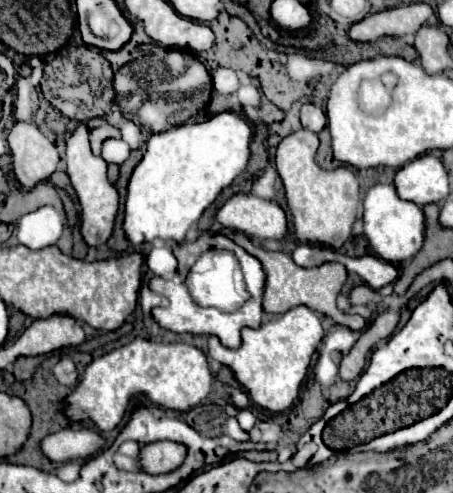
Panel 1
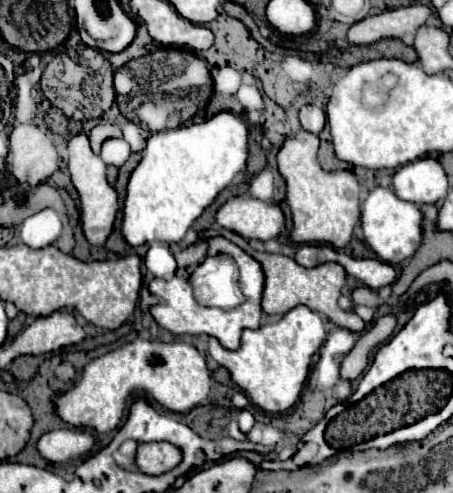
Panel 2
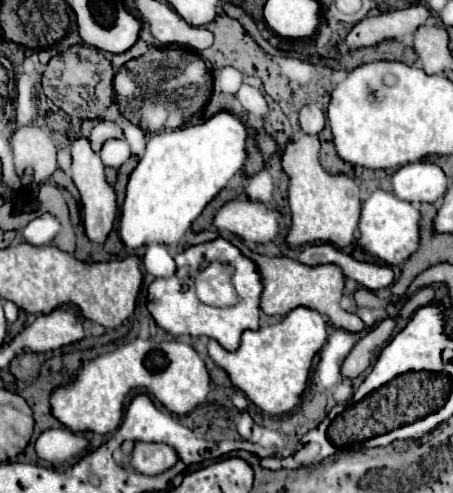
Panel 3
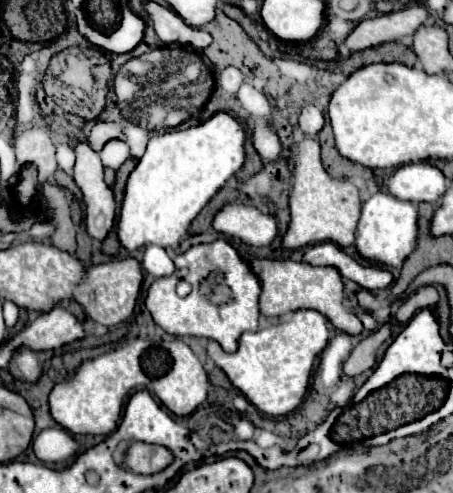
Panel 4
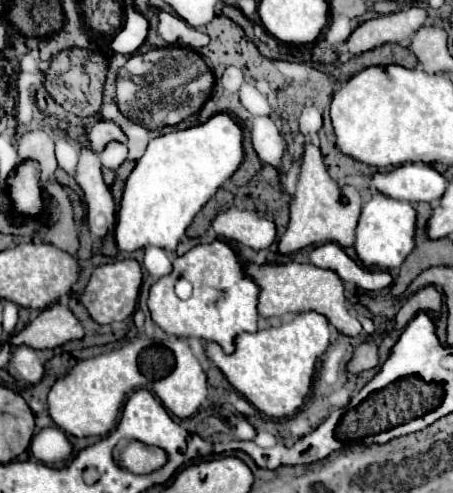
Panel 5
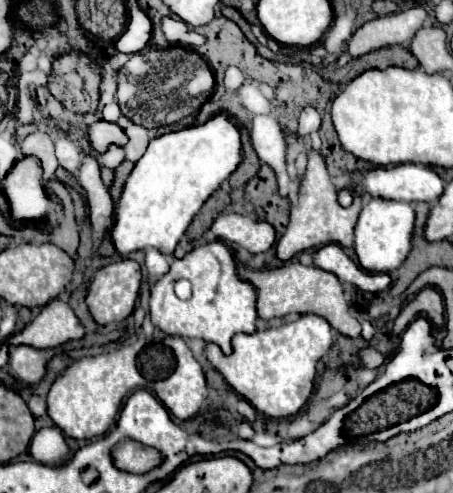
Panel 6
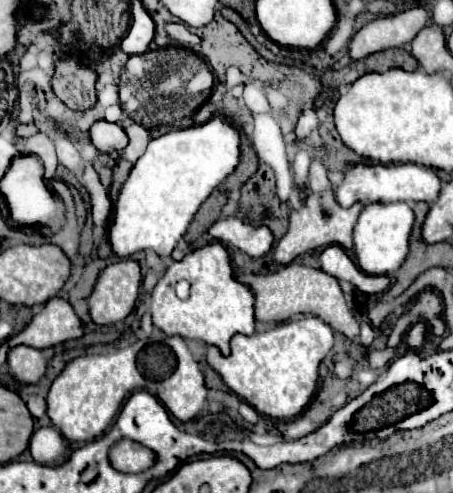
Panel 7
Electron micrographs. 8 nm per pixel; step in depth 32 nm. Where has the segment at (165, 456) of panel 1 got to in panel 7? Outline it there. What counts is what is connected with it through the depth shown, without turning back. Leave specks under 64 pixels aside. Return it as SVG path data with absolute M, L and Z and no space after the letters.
M124 438L110 448L110 464L120 472L144 472L156 464L156 452Z

